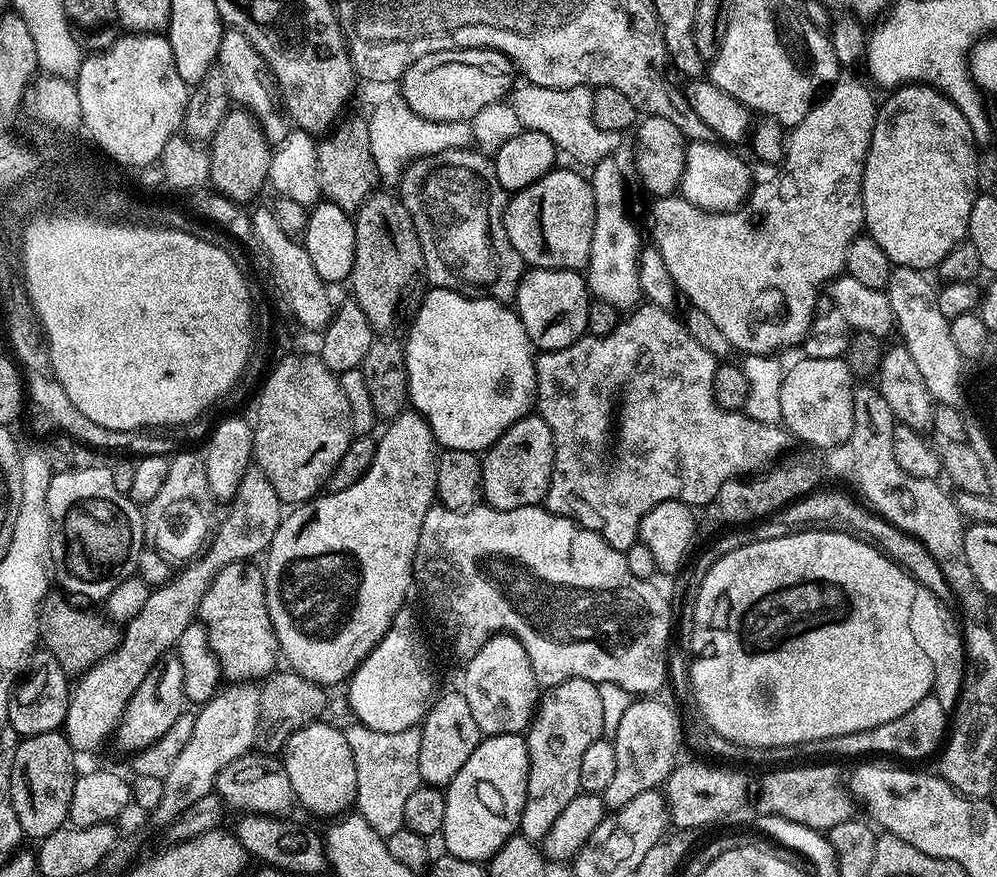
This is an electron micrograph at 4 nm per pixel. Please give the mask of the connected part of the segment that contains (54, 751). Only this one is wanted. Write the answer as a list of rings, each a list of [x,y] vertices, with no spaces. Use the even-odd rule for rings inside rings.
[[[63,731],[21,739],[18,750],[14,750],[14,766],[10,770],[10,798],[25,837],[33,836],[33,841],[39,842],[68,824],[70,797],[78,775],[76,759],[77,753]]]

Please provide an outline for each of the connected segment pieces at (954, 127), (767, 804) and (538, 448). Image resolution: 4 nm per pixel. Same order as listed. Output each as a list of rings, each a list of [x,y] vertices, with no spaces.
[[[908,82],[895,89],[889,96],[892,97],[885,104],[879,105],[872,137],[868,143],[868,157],[864,160],[864,189],[862,190],[864,228],[867,235],[872,236],[874,242],[878,242],[878,246],[882,246],[882,250],[886,250],[886,258],[890,258],[893,265],[919,270],[935,269],[942,262],[942,258],[946,258],[946,254],[950,254],[950,250],[954,250],[954,246],[958,246],[968,235],[970,210],[978,195],[978,189],[976,189],[976,151],[978,151],[978,145],[970,130],[970,122],[966,122],[966,118],[962,118],[962,110],[958,110],[958,106],[954,106],[954,102],[945,98],[937,88],[932,88],[928,84]]]
[[[820,762],[813,768],[792,768],[789,772],[772,772],[760,788],[760,809],[766,816],[781,816],[790,822],[798,822],[815,832],[827,833],[838,822],[853,819],[854,796],[849,785],[840,781],[840,772],[835,763]]]
[[[538,414],[524,416],[510,430],[498,438],[483,453],[482,500],[489,508],[518,510],[526,506],[540,506],[547,501],[554,470],[554,434]]]

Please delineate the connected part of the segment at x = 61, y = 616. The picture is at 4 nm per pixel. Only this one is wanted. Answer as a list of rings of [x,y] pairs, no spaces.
[[[49,593],[40,604],[37,639],[42,641],[47,652],[58,658],[58,666],[62,666],[62,670],[68,673],[69,677],[79,678],[115,652],[122,632],[117,625],[102,616],[100,618],[76,608],[66,600],[68,598],[63,593],[57,593]]]

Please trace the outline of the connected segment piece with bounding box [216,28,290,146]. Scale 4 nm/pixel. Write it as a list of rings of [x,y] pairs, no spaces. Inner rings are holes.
[[[237,28],[225,30],[222,34],[222,42],[218,46],[216,64],[221,78],[226,82],[229,101],[236,103],[237,100],[240,103],[237,105],[246,110],[260,124],[260,129],[263,130],[269,145],[279,146],[290,131],[290,124],[270,87],[262,54],[254,50],[250,38],[246,38],[246,34],[242,34]],[[268,84],[270,89],[268,89]]]

